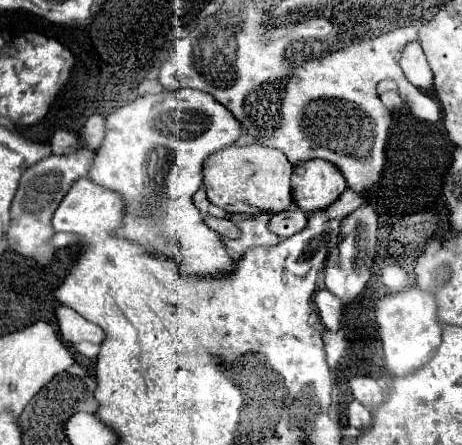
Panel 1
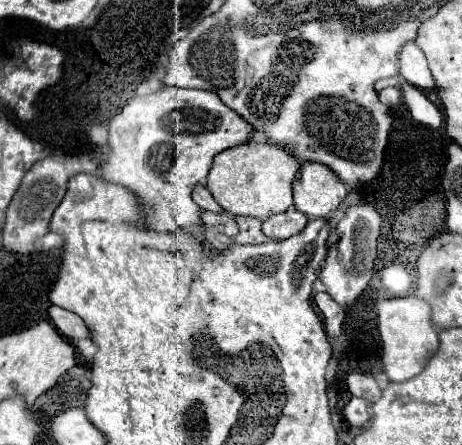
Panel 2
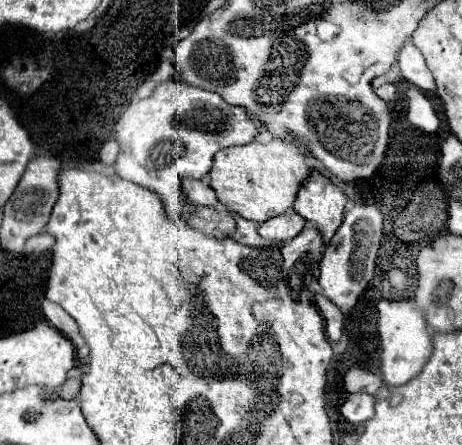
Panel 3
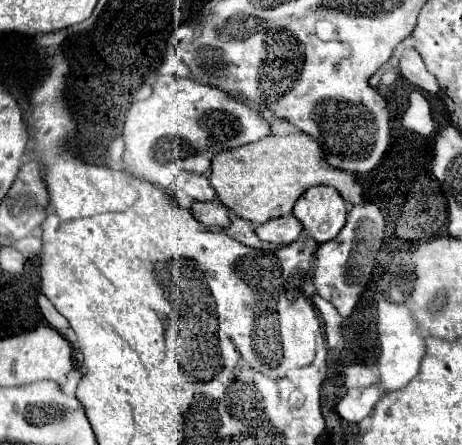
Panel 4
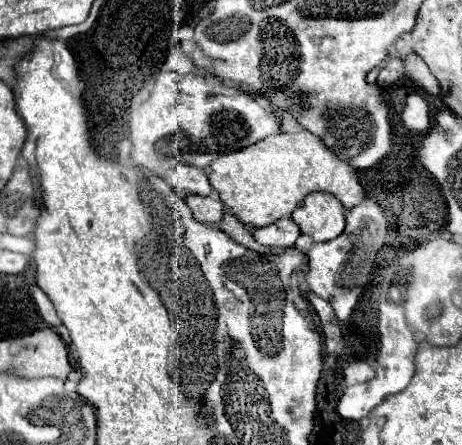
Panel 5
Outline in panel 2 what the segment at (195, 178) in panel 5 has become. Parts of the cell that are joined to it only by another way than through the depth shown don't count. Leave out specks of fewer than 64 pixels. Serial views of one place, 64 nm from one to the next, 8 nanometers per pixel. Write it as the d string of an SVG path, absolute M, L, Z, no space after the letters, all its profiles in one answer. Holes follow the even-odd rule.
M198 184L198 186L194 188L192 200L200 206L200 210L210 210L210 212L218 212L218 214L222 212L222 208L212 200L212 194L208 192L208 188L202 186L202 184Z

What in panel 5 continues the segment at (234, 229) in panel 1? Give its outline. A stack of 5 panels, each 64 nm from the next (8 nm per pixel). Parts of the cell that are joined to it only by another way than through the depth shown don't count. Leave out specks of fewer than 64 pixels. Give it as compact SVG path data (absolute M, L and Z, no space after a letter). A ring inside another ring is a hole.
M308 130L296 134L274 134L242 150L218 156L210 164L208 180L218 190L220 200L246 224L246 226L268 226L290 212L310 192L328 192L328 180L332 194L344 204L346 210L358 206L364 200L364 190L358 182L356 172L336 158L320 138ZM188 196L186 204L192 210L192 216L198 222L204 224L216 224L222 220L224 214L224 204L218 198L202 198L202 196Z

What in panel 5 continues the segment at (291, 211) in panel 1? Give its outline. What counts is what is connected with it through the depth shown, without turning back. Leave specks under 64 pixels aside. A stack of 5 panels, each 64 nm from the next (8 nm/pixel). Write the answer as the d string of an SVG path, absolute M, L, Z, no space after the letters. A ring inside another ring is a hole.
M286 216L286 218L280 218L278 222L274 222L270 226L254 228L252 234L254 234L256 242L260 242L264 246L290 248L296 242L296 238L300 236L300 228L290 216Z

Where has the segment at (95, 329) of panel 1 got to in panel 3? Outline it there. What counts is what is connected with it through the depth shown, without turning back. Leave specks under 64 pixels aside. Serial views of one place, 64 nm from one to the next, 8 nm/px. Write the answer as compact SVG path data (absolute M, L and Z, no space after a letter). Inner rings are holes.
M44 300L44 302L42 302L42 310L44 310L46 318L48 318L64 336L68 336L70 332L78 332L76 322L72 320L72 316L68 316L58 304L52 304L50 300Z

